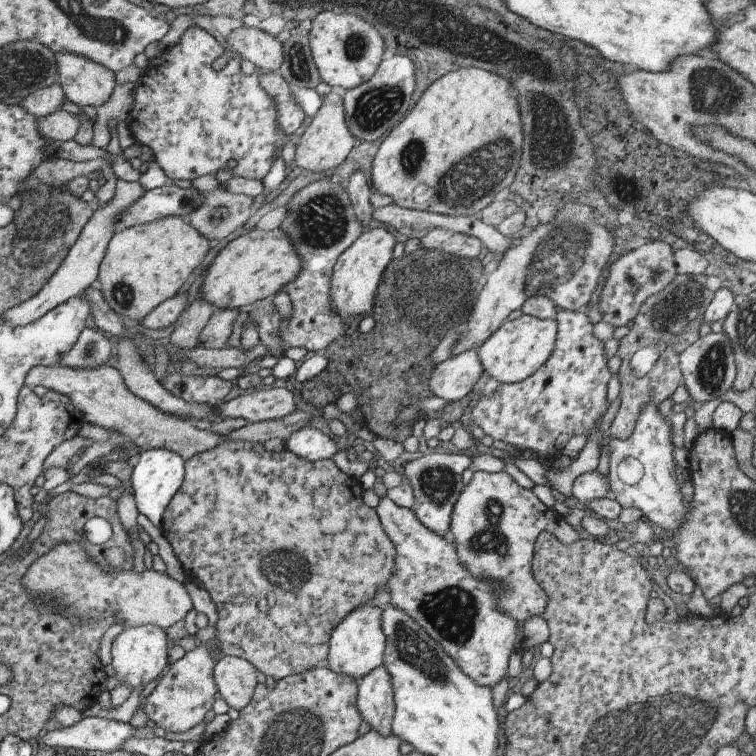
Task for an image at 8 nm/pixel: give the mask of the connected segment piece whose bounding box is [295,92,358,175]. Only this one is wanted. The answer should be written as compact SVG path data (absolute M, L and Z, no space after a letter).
M329 92L322 98L322 106L318 114L307 121L306 132L302 134L298 148L296 148L296 166L310 170L310 172L320 172L322 175L328 175L331 169L340 166L348 158L352 149L358 145L354 134L350 132L346 124L346 114L342 106L342 96Z

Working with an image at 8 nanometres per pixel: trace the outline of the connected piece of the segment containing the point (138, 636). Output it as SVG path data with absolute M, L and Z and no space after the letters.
M152 623L124 628L112 642L111 665L114 668L114 674L107 678L105 691L113 690L118 684L128 684L134 689L142 686L142 684L147 685L151 680L156 680L169 661L167 644L166 630L160 626L153 626Z

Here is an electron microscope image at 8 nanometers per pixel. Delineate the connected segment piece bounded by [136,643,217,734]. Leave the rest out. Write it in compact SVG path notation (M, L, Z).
M197 644L194 650L186 652L183 658L172 663L168 674L160 680L154 691L140 703L138 709L142 709L148 720L153 725L168 732L182 733L198 726L211 712L215 703L217 687L214 683L213 673L217 664L216 656L213 657L216 648L213 645Z

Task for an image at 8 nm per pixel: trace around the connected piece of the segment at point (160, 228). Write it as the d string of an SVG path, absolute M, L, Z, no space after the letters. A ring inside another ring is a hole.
M178 216L126 227L110 239L96 284L115 314L142 320L182 288L212 246L190 222Z

